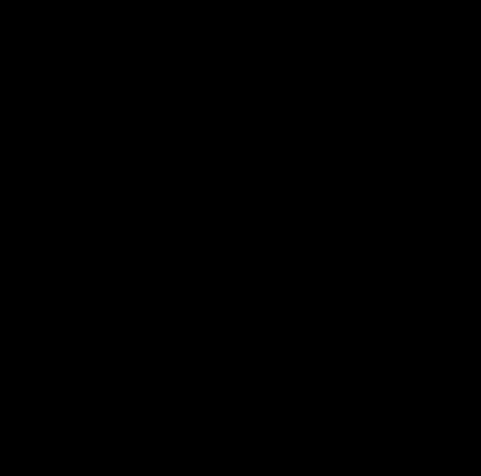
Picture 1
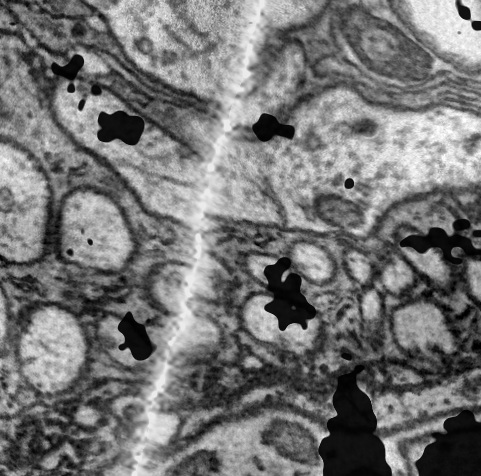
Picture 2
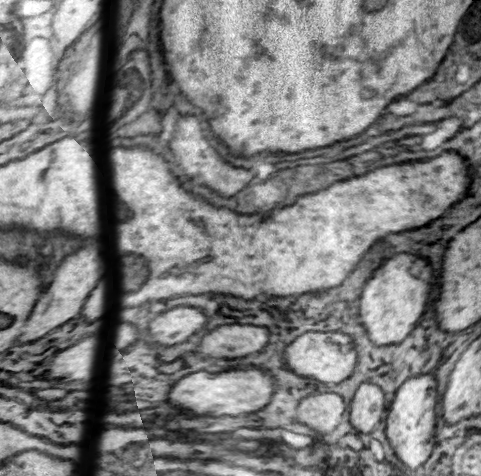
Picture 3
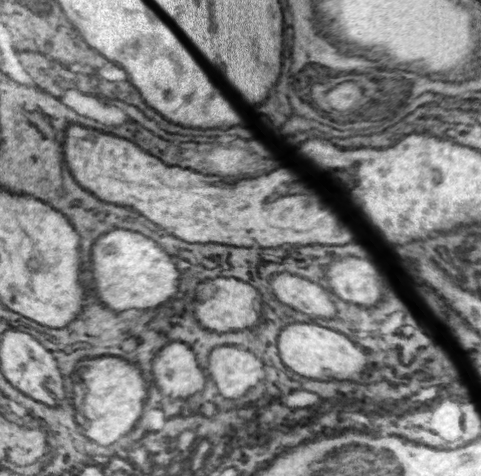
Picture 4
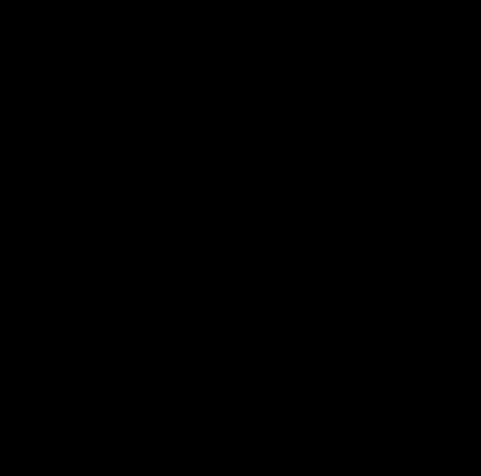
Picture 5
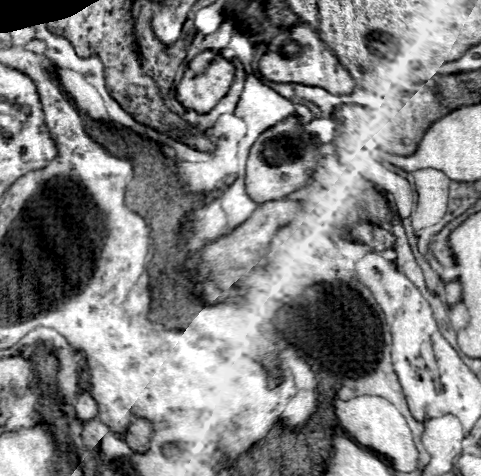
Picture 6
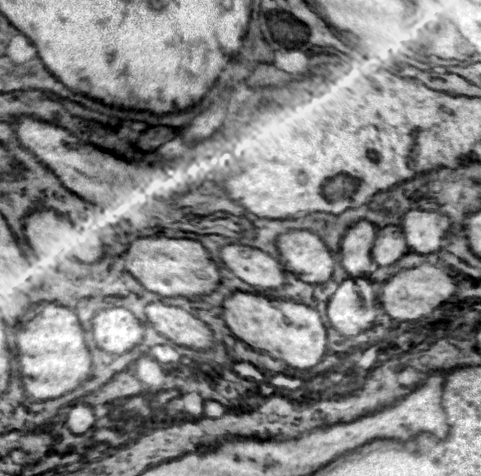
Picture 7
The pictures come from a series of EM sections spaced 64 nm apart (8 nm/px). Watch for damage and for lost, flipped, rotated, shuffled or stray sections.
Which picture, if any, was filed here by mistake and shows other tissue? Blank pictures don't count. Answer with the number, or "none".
6

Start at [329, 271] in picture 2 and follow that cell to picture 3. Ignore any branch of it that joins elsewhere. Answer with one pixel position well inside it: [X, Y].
[172, 326]

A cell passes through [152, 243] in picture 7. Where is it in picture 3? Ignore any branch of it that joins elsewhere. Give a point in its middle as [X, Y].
[328, 357]

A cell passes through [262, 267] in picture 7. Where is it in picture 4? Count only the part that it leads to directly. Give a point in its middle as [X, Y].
[306, 298]

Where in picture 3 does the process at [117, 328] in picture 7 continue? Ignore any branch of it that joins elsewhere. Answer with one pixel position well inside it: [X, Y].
[367, 405]

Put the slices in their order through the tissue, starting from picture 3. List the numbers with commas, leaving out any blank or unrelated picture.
3, 4, 2, 7

